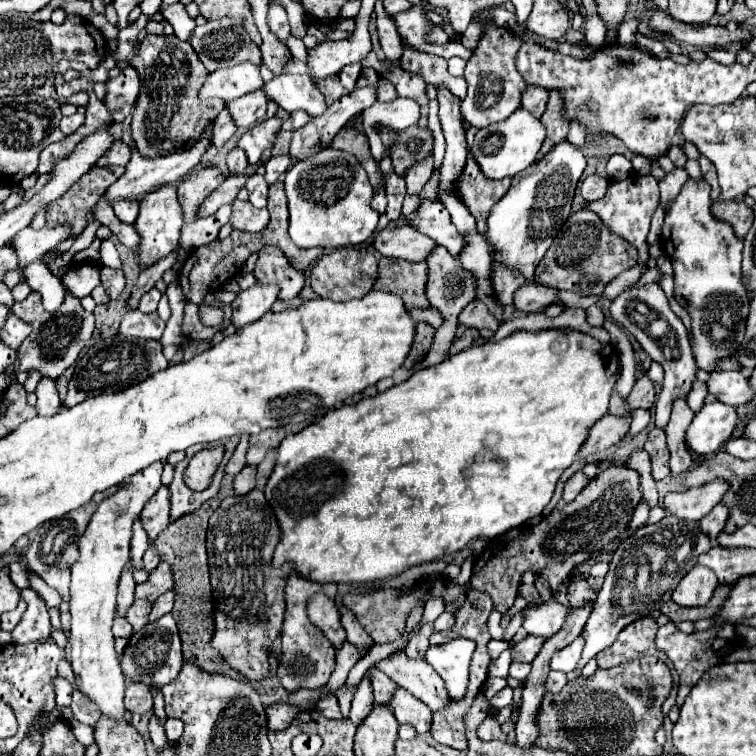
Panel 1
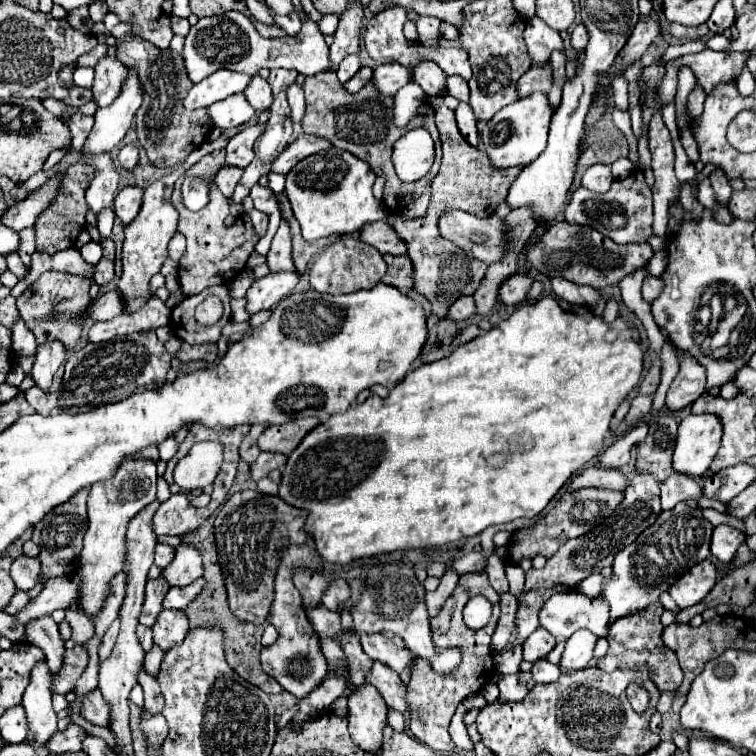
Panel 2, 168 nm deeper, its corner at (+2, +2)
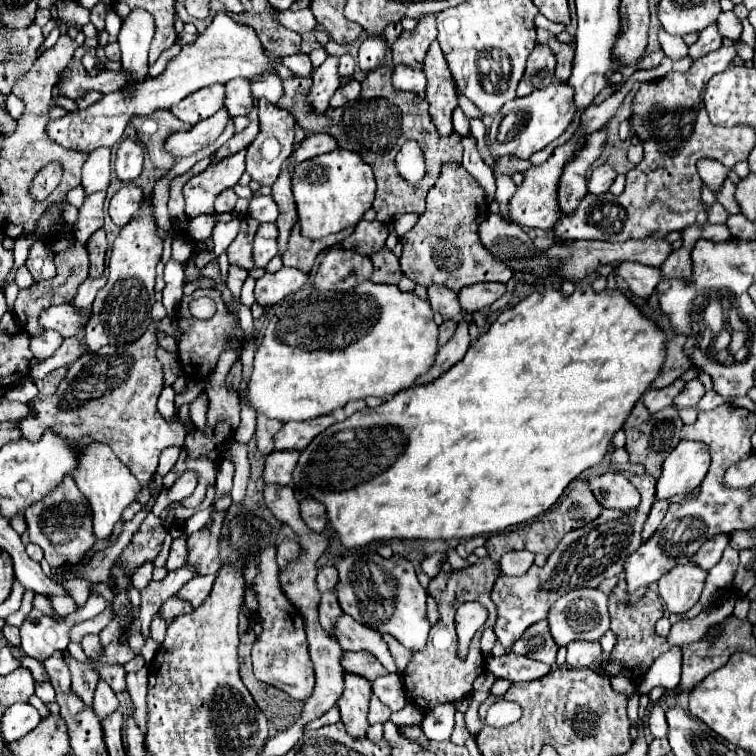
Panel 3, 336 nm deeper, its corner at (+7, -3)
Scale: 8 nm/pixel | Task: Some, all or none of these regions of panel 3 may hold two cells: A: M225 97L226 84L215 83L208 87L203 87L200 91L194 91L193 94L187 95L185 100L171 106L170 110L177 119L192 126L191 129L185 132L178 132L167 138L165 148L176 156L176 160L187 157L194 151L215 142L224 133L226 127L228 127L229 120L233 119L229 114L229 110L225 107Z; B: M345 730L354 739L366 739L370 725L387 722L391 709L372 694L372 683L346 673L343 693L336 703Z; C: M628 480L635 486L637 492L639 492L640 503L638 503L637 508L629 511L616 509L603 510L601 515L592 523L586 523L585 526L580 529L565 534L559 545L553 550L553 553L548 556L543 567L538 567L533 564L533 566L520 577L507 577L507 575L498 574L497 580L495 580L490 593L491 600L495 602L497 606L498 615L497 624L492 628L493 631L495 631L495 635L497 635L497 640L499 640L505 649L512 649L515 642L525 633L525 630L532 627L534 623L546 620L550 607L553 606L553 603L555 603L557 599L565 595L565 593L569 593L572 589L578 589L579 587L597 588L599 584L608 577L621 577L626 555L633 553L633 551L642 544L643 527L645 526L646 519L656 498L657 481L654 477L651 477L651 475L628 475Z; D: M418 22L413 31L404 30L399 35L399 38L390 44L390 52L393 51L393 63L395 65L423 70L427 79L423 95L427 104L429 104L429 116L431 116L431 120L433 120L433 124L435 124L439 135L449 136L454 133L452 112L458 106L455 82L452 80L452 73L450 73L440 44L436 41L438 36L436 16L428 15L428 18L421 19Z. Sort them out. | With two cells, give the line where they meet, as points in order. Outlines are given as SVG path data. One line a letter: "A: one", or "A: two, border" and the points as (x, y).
A: two, border (224, 106), (208, 117), (191, 125)
B: two, border (371, 693), (367, 709), (367, 720), (370, 724)
C: one
D: two, border (435, 40), (429, 45), (425, 53), (422, 62), (423, 69)

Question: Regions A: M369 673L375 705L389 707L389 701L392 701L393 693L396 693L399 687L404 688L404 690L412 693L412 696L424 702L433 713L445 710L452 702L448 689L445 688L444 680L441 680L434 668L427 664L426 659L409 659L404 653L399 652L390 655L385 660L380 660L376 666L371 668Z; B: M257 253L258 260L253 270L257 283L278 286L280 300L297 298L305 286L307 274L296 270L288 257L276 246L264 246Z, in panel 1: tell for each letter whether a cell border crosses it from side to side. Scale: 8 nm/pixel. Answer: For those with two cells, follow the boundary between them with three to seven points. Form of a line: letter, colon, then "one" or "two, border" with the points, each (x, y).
A: two, border (376, 665), (387, 675), (398, 687)
B: one

